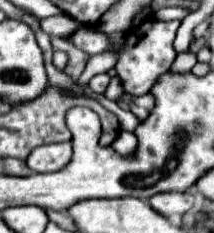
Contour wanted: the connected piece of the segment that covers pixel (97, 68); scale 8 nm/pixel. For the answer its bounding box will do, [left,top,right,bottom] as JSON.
[78,53,116,85]

